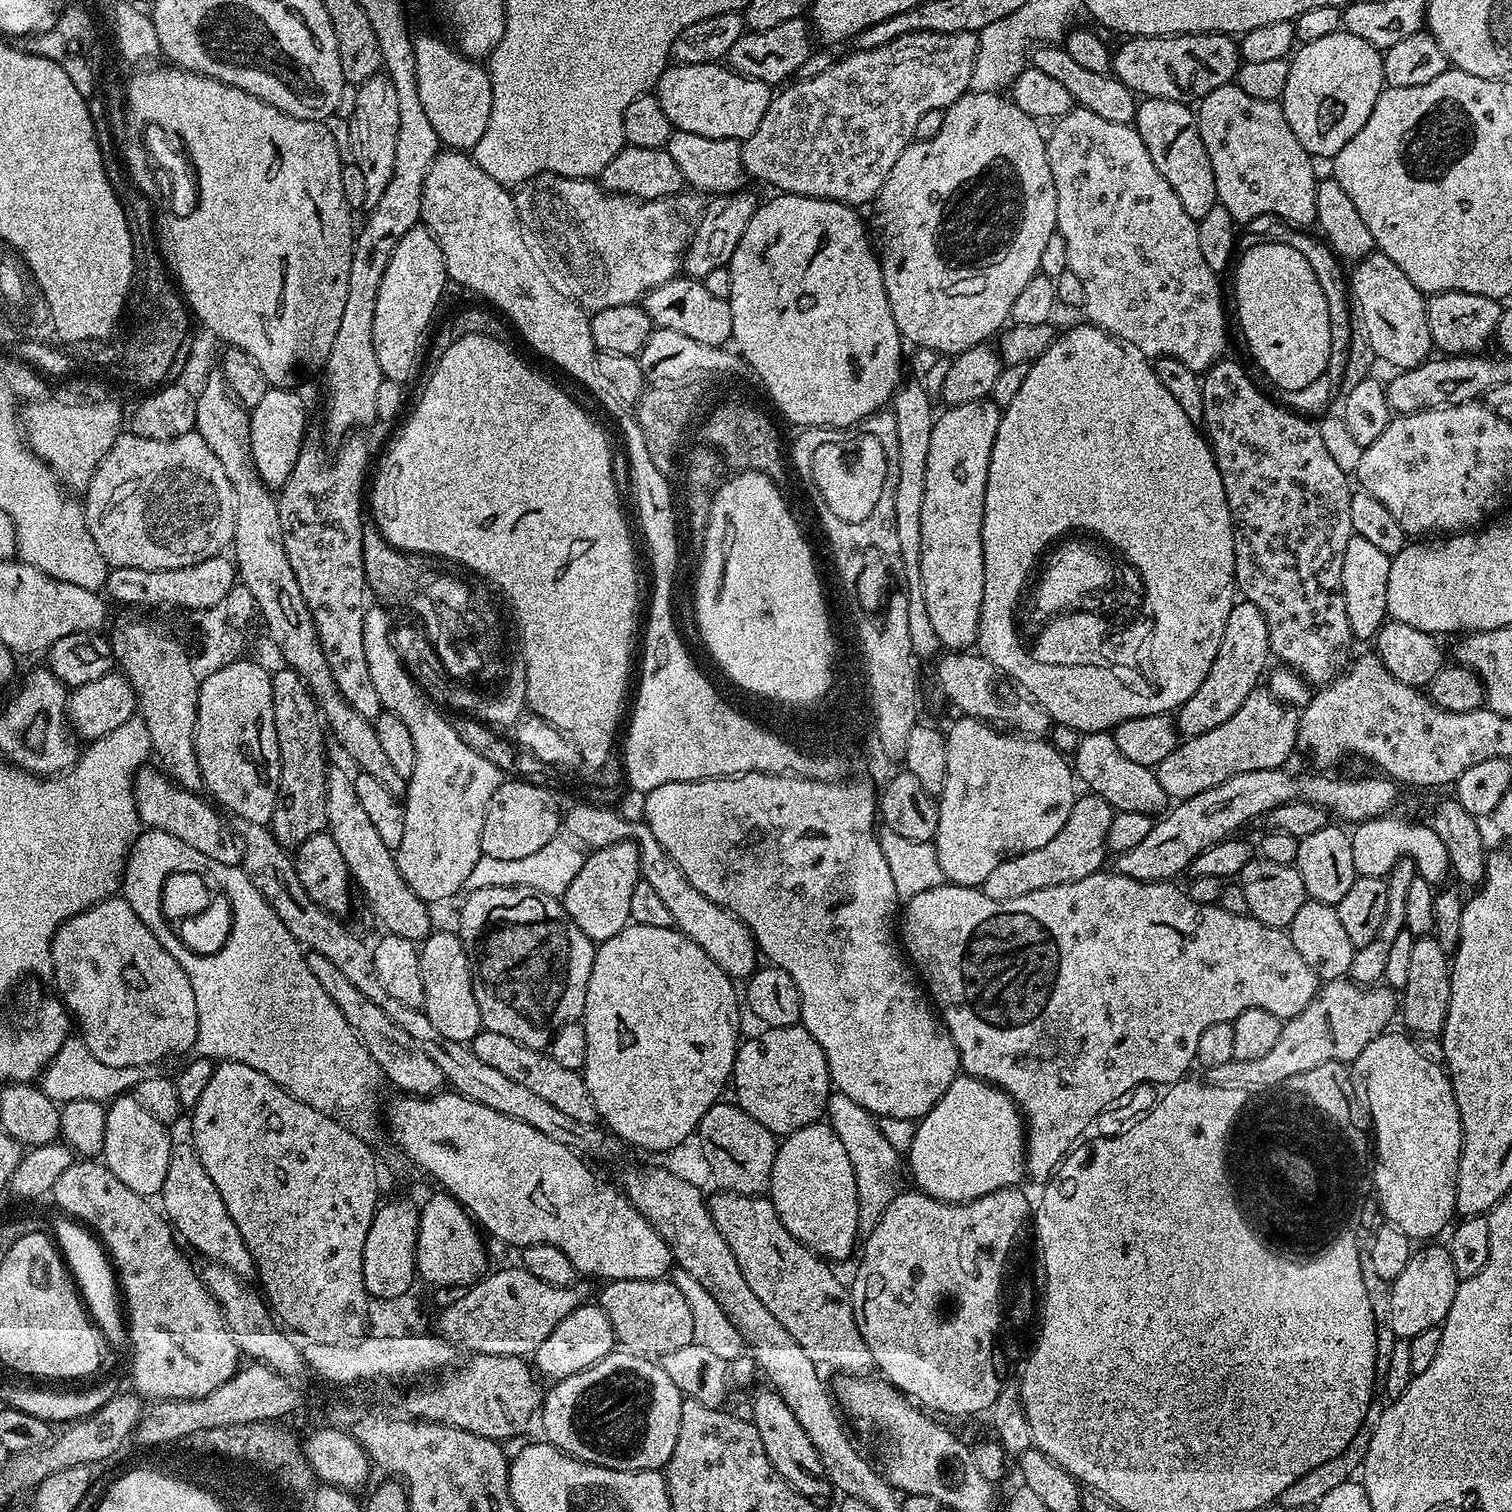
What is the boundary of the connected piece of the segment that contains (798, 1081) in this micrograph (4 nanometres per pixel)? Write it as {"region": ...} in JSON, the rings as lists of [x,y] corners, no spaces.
{"region":[[[800,1024],[785,1028],[763,1029],[761,1036],[752,1036],[743,1041],[736,1049],[736,1061],[730,1077],[731,1087],[736,1087],[735,1103],[740,1105],[750,1118],[762,1122],[766,1130],[776,1137],[783,1138],[794,1130],[802,1130],[802,1126],[817,1123],[825,1115],[828,1098],[834,1085],[828,1073],[826,1054],[818,1042],[814,1042],[814,1034],[810,1034]]]}

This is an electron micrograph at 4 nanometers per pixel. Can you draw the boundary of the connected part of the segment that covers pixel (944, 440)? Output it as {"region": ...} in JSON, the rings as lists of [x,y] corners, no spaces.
{"region":[[[991,399],[975,400],[962,406],[948,406],[935,417],[926,461],[926,488],[923,495],[921,530],[921,578],[931,625],[941,645],[948,650],[968,650],[975,645],[986,583],[986,545],[982,542],[982,518],[986,478],[994,434],[998,434],[1001,409]]]}

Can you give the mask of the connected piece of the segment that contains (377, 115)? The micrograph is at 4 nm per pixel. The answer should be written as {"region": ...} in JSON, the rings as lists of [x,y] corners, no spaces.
{"region":[[[377,74],[356,88],[354,114],[350,121],[352,163],[362,170],[362,178],[366,181],[365,209],[371,210],[378,198],[382,198],[390,182],[390,174],[394,174],[394,149],[397,143],[398,94],[394,94],[394,86],[387,75]]]}

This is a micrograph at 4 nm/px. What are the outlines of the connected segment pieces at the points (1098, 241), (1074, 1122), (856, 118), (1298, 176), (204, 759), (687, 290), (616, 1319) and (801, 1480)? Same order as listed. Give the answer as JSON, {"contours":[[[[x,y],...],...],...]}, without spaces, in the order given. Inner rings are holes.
{"contours":[[[[1079,106],[1073,107],[1071,112],[1060,117],[1051,125],[1052,133],[1046,136],[1048,145],[1048,161],[1050,162],[1050,174],[1054,174],[1054,190],[1058,194],[1058,218],[1056,230],[1066,238],[1066,258],[1068,259],[1068,271],[1078,274],[1082,281],[1082,294],[1084,303],[1082,312],[1085,312],[1087,323],[1095,324],[1103,332],[1109,332],[1117,340],[1124,341],[1130,348],[1141,352],[1145,358],[1159,358],[1169,356],[1178,358],[1190,370],[1197,374],[1203,374],[1225,355],[1224,343],[1228,340],[1228,332],[1224,329],[1224,304],[1220,301],[1220,284],[1217,273],[1206,266],[1206,258],[1202,258],[1202,250],[1198,250],[1198,222],[1186,214],[1182,202],[1178,202],[1178,194],[1170,190],[1170,182],[1158,174],[1158,166],[1150,162],[1150,150],[1146,150],[1146,142],[1136,133],[1132,124],[1119,124],[1109,122],[1094,110],[1086,110]]],[[[1101,870],[1086,878],[1078,878],[1078,882],[1046,886],[1046,890],[1034,890],[1034,894],[1022,894],[1022,898],[1005,900],[986,898],[979,887],[945,882],[934,886],[934,890],[922,890],[922,894],[914,894],[914,898],[903,905],[898,920],[898,936],[903,951],[914,968],[916,963],[915,971],[924,975],[927,995],[934,1001],[942,1023],[958,1050],[961,1069],[969,1076],[977,1076],[1001,1088],[1020,1109],[1026,1129],[1024,1170],[1027,1179],[1032,1179],[1037,1186],[1043,1186],[1051,1180],[1056,1169],[1083,1137],[1080,1135],[1093,1127],[1096,1115],[1104,1109],[1106,1102],[1122,1098],[1122,1094],[1139,1084],[1171,1086],[1185,1079],[1189,1075],[1188,1067],[1196,1064],[1198,1037],[1202,1035],[1202,1030],[1214,1026],[1214,1022],[1231,1024],[1238,1014],[1251,1008],[1270,1010],[1270,1014],[1287,1022],[1302,1014],[1302,1010],[1306,1010],[1306,1006],[1310,1006],[1316,997],[1318,977],[1314,970],[1310,970],[1310,966],[1306,966],[1298,950],[1294,950],[1294,942],[1285,929],[1266,926],[1250,914],[1230,914],[1230,910],[1220,907],[1219,903],[1195,904],[1183,887],[1175,888],[1174,885],[1162,880],[1135,880],[1115,870]]],[[[911,32],[886,42],[886,46],[878,46],[874,50],[856,50],[853,53],[853,56],[848,56],[845,60],[837,59],[826,70],[822,70],[822,74],[814,74],[814,78],[805,80],[797,79],[795,82],[781,87],[773,95],[766,114],[762,114],[762,122],[758,122],[758,130],[754,130],[754,134],[750,134],[750,138],[743,141],[740,150],[745,173],[751,179],[753,176],[756,180],[765,180],[766,183],[773,184],[776,190],[790,196],[822,198],[853,206],[861,206],[860,204],[864,203],[867,205],[869,202],[875,201],[881,186],[884,185],[890,174],[890,170],[894,170],[894,162],[898,162],[898,154],[902,154],[902,150],[906,150],[909,144],[913,143],[919,120],[929,110],[947,110],[959,96],[963,96],[968,91],[970,74],[974,74],[974,62],[978,54],[978,35],[975,32],[955,32],[954,34]]],[[[1234,82],[1218,86],[1198,106],[1200,137],[1214,170],[1216,199],[1230,210],[1232,219],[1247,222],[1259,216],[1275,216],[1292,226],[1315,225],[1315,163],[1302,142],[1294,138],[1283,107],[1274,100],[1250,98]]],[[[239,658],[230,661],[209,677],[201,679],[194,750],[207,795],[221,809],[229,808],[232,816],[241,816],[246,822],[267,825],[271,821],[280,789],[280,751],[274,730],[274,690],[272,674],[264,670],[255,659]]],[[[683,274],[677,275],[675,280],[667,280],[662,282],[662,286],[645,292],[642,306],[655,327],[686,334],[686,338],[694,338],[694,342],[702,342],[702,346],[719,348],[732,340],[731,303],[710,294],[710,290],[706,290],[701,281]]],[[[671,1279],[659,1280],[610,1280],[598,1297],[598,1303],[606,1318],[610,1318],[610,1326],[614,1326],[616,1343],[621,1349],[632,1352],[635,1356],[659,1358],[670,1354],[670,1350],[678,1350],[682,1346],[690,1346],[694,1342],[694,1314],[682,1290],[672,1283]]],[[[764,1386],[764,1389],[753,1398],[750,1419],[762,1437],[762,1450],[766,1450],[766,1458],[770,1458],[770,1466],[774,1466],[774,1470],[778,1470],[782,1478],[786,1478],[791,1488],[817,1502],[823,1501],[825,1499],[823,1496],[833,1495],[833,1486],[818,1458],[818,1450],[814,1450],[814,1442],[810,1442],[806,1430],[798,1426],[798,1418],[794,1418],[794,1410],[786,1406],[786,1402],[776,1393],[775,1388]]]]}

